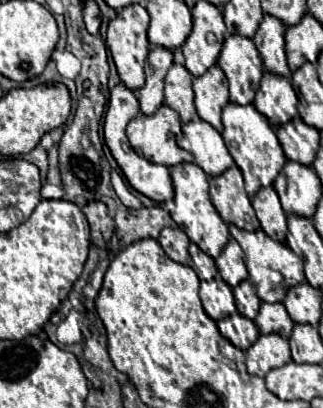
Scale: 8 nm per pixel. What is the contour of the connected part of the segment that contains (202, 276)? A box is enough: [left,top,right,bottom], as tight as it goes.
[189,243,217,281]

